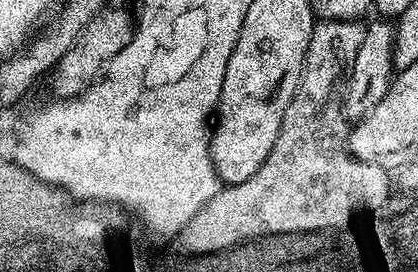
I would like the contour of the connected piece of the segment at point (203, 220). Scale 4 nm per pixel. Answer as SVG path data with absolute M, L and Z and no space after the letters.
M325 19L317 22L312 29L310 37L310 45L306 49L306 57L304 58L304 72L300 74L300 84L296 86L294 97L290 101L290 105L286 109L286 113L282 117L282 125L278 137L274 141L274 149L270 149L270 153L266 157L266 161L262 161L262 165L258 169L258 173L254 173L254 177L250 177L241 183L221 186L214 197L210 197L210 201L206 201L206 205L202 205L202 209L198 209L198 213L194 213L194 217L190 217L190 221L186 221L186 225L181 229L178 236L178 244L185 256L194 255L210 255L213 251L225 251L228 247L235 247L238 243L247 243L250 239L257 239L263 235L277 235L278 233L294 233L295 231L330 231L333 229L344 229L349 226L348 223L355 215L360 215L363 211L376 211L388 199L388 179L389 172L383 167L374 165L373 163L361 163L359 159L355 159L352 151L348 148L348 133L350 130L349 120L346 118L344 110L344 89L348 77L348 70L352 68L354 57L358 53L358 45L362 45L362 37L364 36L365 24L355 19Z

